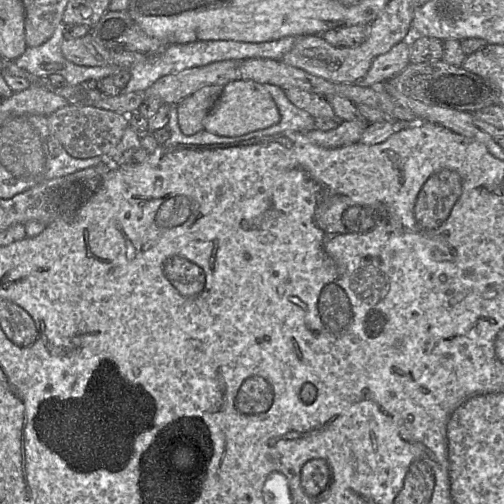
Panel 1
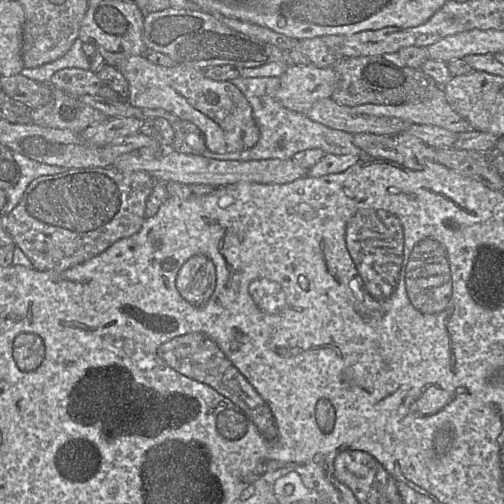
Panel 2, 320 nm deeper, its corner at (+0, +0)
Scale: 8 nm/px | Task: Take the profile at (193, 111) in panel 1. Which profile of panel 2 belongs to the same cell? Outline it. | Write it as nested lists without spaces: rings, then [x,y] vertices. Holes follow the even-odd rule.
[[[145,55],[132,56],[116,67],[129,84],[129,103],[137,108],[164,109],[182,120],[195,124],[202,132],[207,149],[215,153],[234,153],[246,149],[243,142],[245,128],[255,121],[252,107],[244,94],[231,82],[216,81],[204,76],[201,69],[177,64],[174,67],[156,65],[146,59]]]

